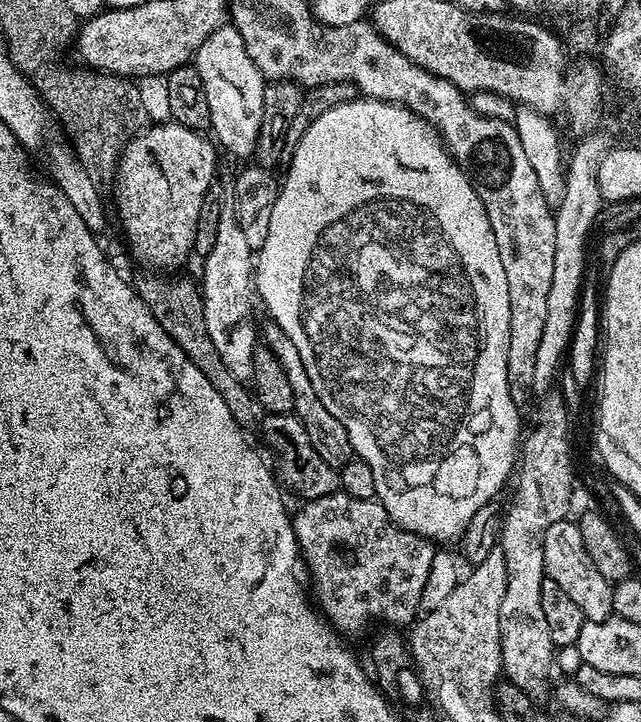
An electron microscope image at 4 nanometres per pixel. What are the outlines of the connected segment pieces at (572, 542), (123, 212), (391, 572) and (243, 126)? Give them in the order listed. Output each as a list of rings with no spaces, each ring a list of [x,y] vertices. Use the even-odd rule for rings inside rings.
[[[565,518],[554,522],[550,530],[546,530],[542,558],[544,559],[545,577],[554,582],[565,591],[572,601],[582,610],[585,620],[602,622],[613,615],[612,585],[613,581],[602,578],[598,566],[590,562],[590,554],[586,554],[586,546],[582,546],[582,534],[579,523]]]
[[[175,122],[167,123],[148,129],[145,127],[123,145],[118,156],[120,165],[116,168],[116,216],[128,239],[128,248],[140,266],[172,274],[183,269],[180,267],[187,262],[188,252],[190,256],[193,251],[194,234],[198,230],[198,210],[215,181],[212,179],[216,176],[218,148],[204,132],[195,132]]]
[[[342,490],[304,500],[292,516],[292,529],[296,535],[299,555],[308,563],[312,580],[316,583],[315,603],[325,620],[337,633],[360,632],[375,620],[385,620],[385,625],[411,625],[421,611],[422,586],[430,575],[430,562],[434,562],[437,549],[433,541],[425,540],[417,532],[410,532],[386,514],[379,500],[350,498]]]
[[[231,23],[221,24],[196,51],[194,66],[206,90],[206,103],[210,105],[212,123],[210,132],[215,143],[232,156],[251,157],[256,151],[264,117],[266,81],[258,66],[254,66],[254,58],[250,58],[250,54],[246,52],[246,42],[242,42],[242,34],[238,34],[238,30]]]

